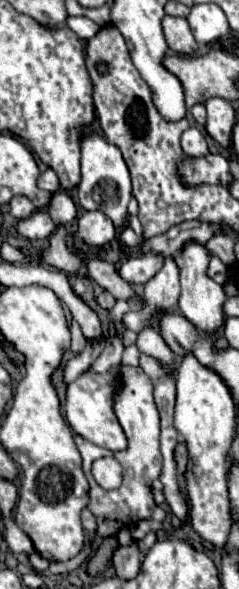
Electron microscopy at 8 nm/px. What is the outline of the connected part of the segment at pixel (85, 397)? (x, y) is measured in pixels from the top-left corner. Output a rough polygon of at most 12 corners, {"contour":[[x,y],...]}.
{"contour":[[92,370],[68,384],[70,428],[112,452],[126,436],[112,410],[112,380]]}

